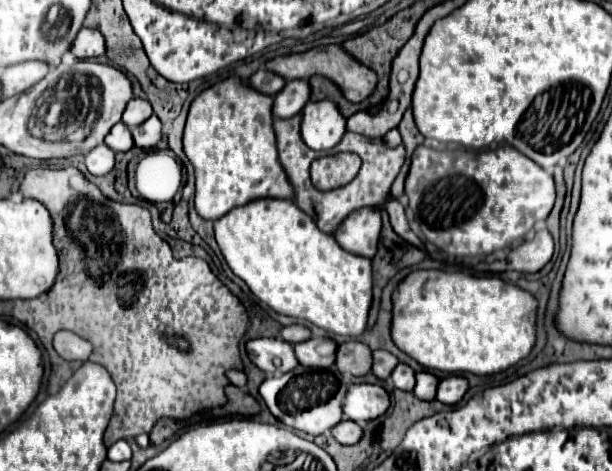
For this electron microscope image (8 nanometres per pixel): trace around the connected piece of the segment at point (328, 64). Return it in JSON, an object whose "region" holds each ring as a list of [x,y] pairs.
{"region":[[[338,44],[312,48],[312,50],[306,50],[306,52],[302,52],[302,54],[278,56],[278,58],[270,60],[270,62],[266,64],[266,68],[268,68],[270,72],[282,76],[286,82],[296,80],[296,78],[308,80],[310,76],[316,76],[316,74],[318,74],[318,76],[324,76],[326,80],[334,82],[334,84],[340,88],[340,92],[344,94],[344,98],[346,98],[348,102],[362,102],[362,100],[366,100],[366,98],[372,94],[374,86],[376,86],[376,74],[374,74],[370,68],[362,66],[360,62],[356,62],[356,60],[354,60],[350,54],[346,54]]]}

